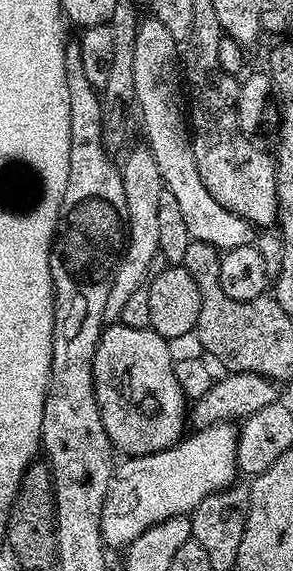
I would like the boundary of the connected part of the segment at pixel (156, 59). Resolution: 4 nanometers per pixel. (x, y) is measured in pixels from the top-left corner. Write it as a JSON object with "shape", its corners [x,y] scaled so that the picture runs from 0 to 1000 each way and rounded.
{"shape":[[[481,33],[468,39],[447,163],[454,170],[468,168],[481,212],[495,217],[491,245],[515,271],[529,271],[553,326],[577,331],[584,342],[597,342],[611,371],[625,377],[638,405],[662,424],[717,429],[744,440],[867,427],[867,392],[775,370],[775,363],[751,359],[720,342],[720,335],[693,327],[693,313],[679,313],[679,292],[666,292],[666,268],[655,263],[652,221],[638,210],[638,184],[625,175],[625,135],[611,121],[604,128],[611,72],[584,61],[584,54],[570,54],[570,47],[556,47],[556,40],[529,33],[505,35]]]}

